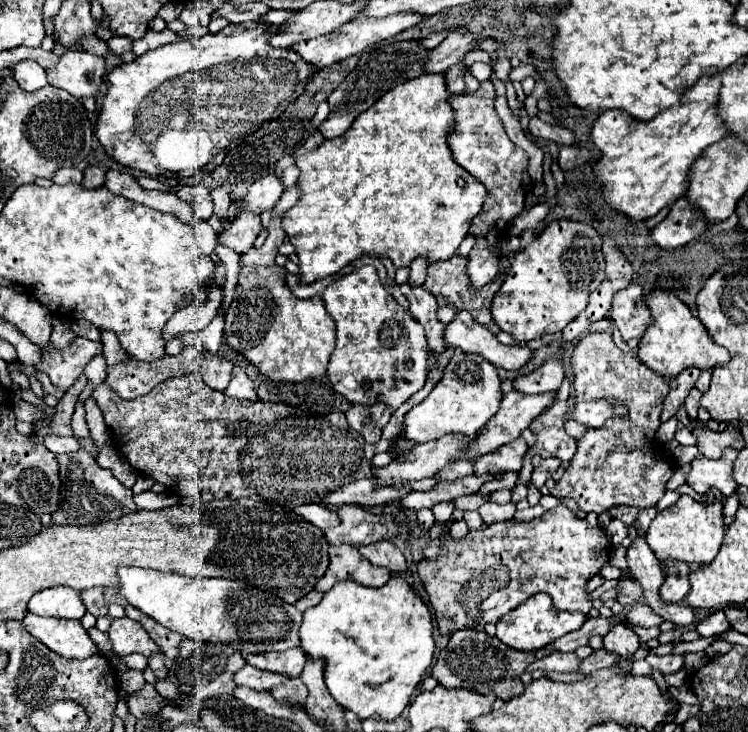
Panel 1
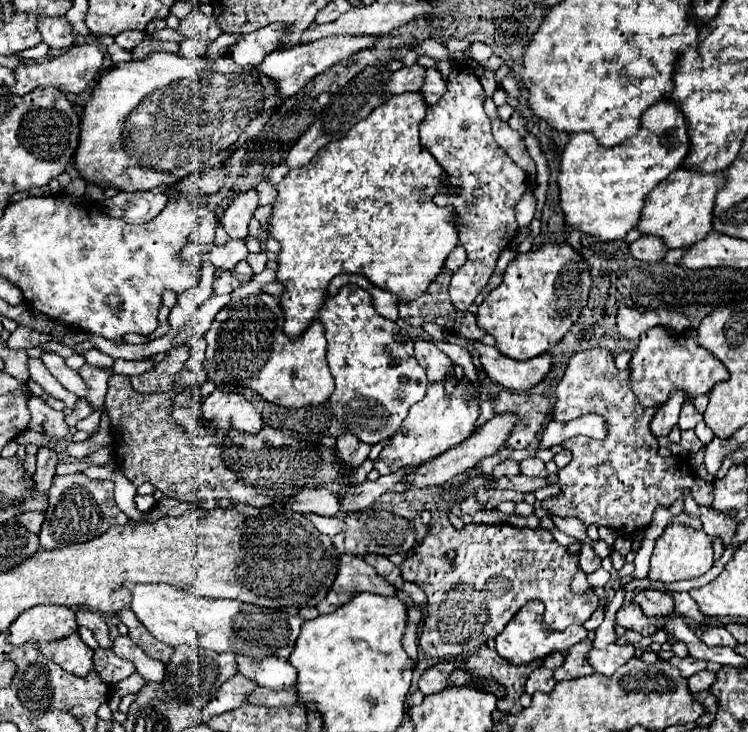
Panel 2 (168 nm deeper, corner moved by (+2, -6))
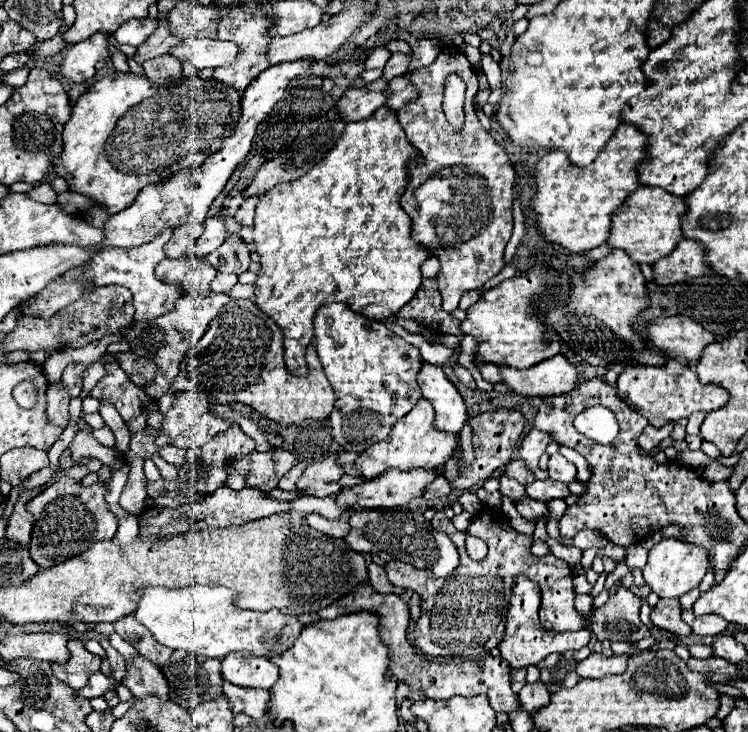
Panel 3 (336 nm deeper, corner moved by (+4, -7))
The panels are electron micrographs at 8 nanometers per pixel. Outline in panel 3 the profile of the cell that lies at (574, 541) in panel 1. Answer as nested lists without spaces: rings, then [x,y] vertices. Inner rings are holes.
[[[436,512],[432,518],[432,528],[444,532],[460,552],[460,566],[448,578],[436,578],[430,568],[412,568],[412,564],[402,564],[400,560],[390,560],[386,564],[388,580],[394,586],[410,588],[422,598],[422,616],[414,628],[416,646],[432,658],[472,658],[488,654],[502,640],[506,626],[506,612],[510,604],[512,584],[518,576],[528,576],[538,584],[542,592],[540,620],[546,630],[570,632],[584,628],[584,616],[574,606],[574,586],[572,568],[556,558],[552,552],[538,558],[532,554],[532,536],[516,532],[510,526],[500,526],[494,522],[490,512],[480,512],[472,520],[466,532],[454,528],[454,524]],[[466,536],[476,536],[488,544],[488,554],[482,560],[472,560],[466,556]]]

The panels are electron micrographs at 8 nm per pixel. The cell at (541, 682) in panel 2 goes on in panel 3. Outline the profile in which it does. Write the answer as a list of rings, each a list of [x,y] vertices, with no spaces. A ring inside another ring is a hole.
[[[538,680],[534,684],[526,684],[520,692],[520,704],[522,704],[522,710],[526,710],[528,714],[536,712],[538,708],[546,706],[550,702],[550,692],[548,688]]]

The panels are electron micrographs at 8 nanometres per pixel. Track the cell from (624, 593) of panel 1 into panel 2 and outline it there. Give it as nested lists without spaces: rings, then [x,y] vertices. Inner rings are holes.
[[[654,589],[640,591],[632,601],[642,607],[646,617],[668,617],[668,615],[674,615],[674,599],[670,595],[660,593],[660,591],[654,591]]]

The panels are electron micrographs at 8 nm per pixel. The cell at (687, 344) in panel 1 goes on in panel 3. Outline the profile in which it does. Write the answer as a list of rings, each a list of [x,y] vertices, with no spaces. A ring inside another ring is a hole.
[[[666,358],[664,366],[628,366],[616,382],[618,394],[624,402],[628,402],[634,410],[650,420],[654,426],[664,426],[666,422],[676,422],[680,418],[688,418],[692,412],[712,412],[722,408],[728,402],[728,392],[718,384],[700,384],[694,368],[676,358]]]

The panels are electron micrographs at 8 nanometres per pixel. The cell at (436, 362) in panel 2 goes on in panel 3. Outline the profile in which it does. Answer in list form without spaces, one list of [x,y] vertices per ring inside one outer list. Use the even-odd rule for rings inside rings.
[[[422,362],[418,372],[418,384],[422,388],[424,398],[428,398],[436,410],[434,426],[444,432],[458,434],[468,418],[464,400],[452,380],[446,376],[442,366]]]

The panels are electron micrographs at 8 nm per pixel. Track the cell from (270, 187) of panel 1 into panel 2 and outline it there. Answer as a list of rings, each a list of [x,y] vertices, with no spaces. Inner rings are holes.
[[[250,189],[242,195],[238,195],[224,215],[220,217],[220,225],[230,235],[230,239],[244,239],[248,237],[248,221],[252,219],[254,209],[258,207],[258,193],[256,189]]]

